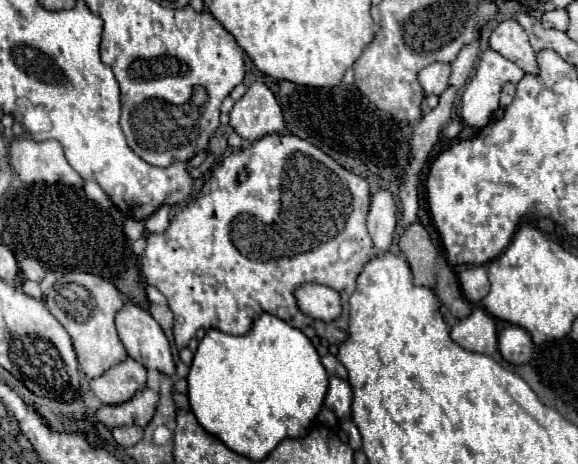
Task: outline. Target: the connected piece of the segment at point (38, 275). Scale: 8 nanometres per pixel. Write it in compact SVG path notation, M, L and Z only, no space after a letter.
M25 258L21 260L21 270L23 270L23 276L27 280L33 280L33 282L41 282L43 276L45 276L45 268L39 260L35 258Z

